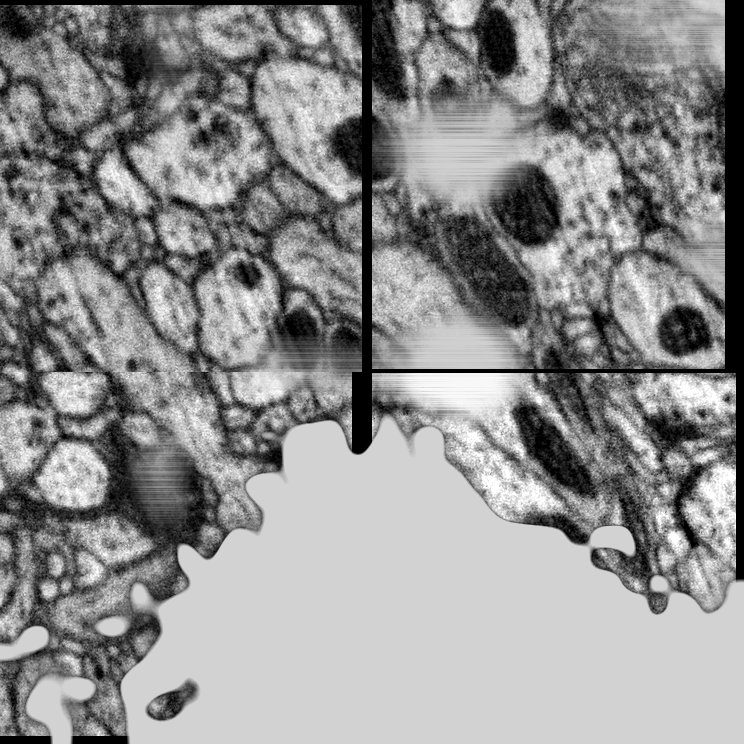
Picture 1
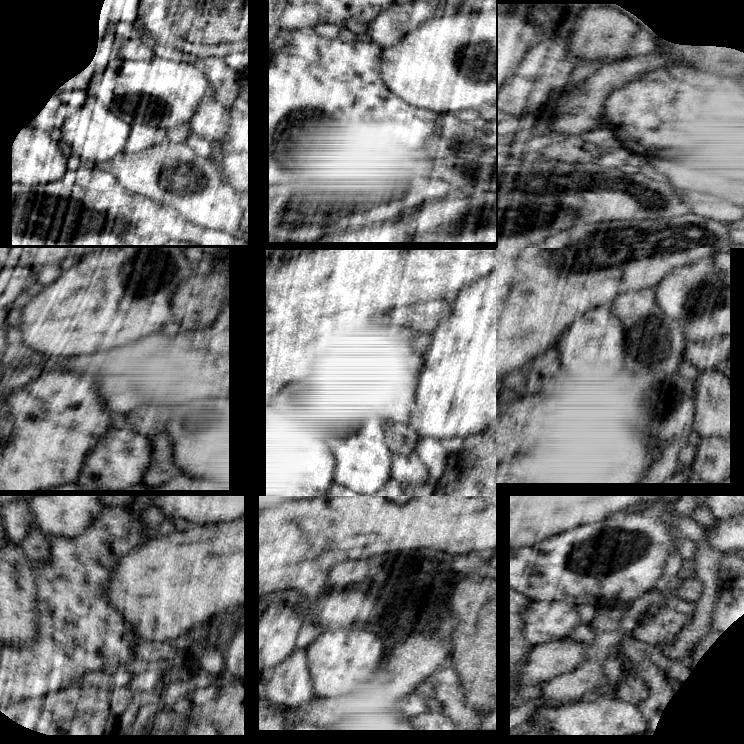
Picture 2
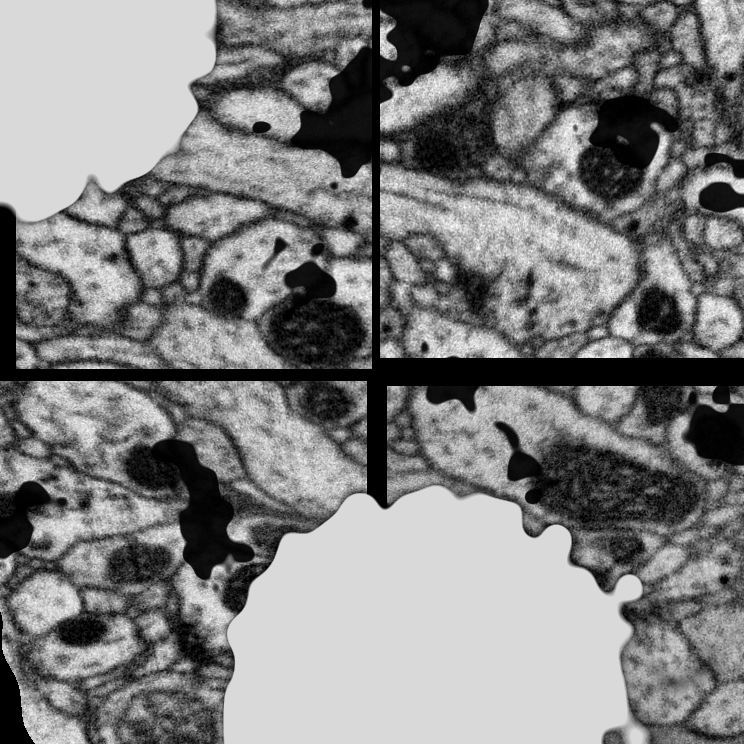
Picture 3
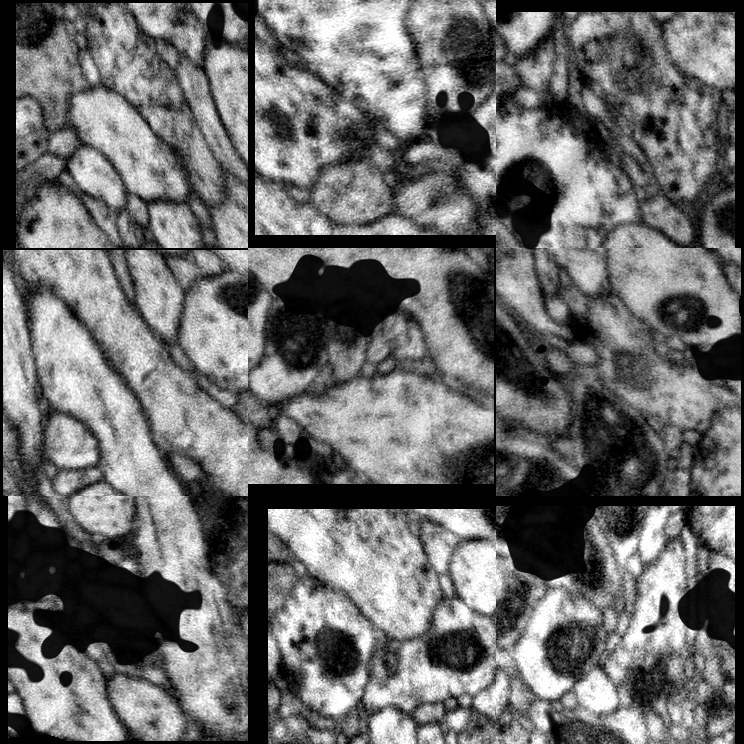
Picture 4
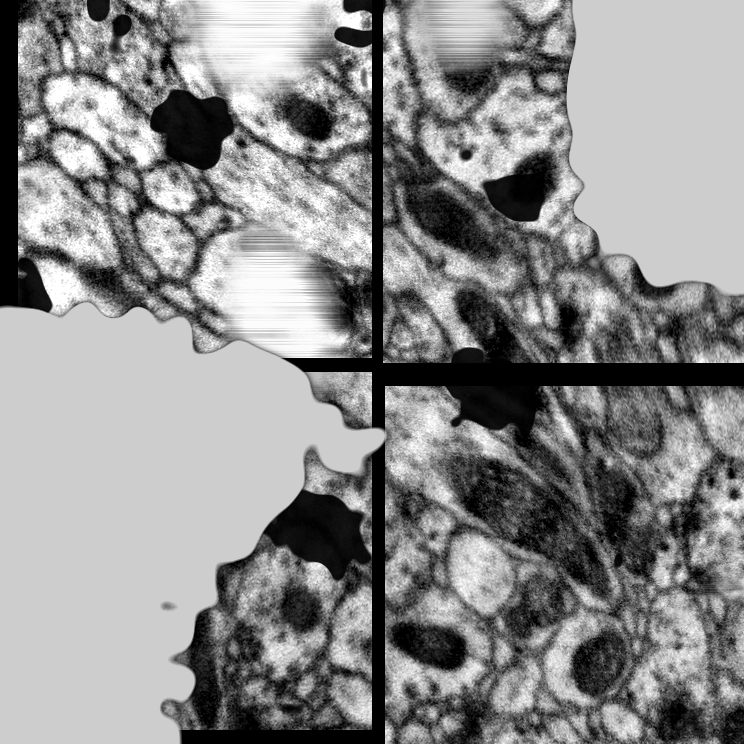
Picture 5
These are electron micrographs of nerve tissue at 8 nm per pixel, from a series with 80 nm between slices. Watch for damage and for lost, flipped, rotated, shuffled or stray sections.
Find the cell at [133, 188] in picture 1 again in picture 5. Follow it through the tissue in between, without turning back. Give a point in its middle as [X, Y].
[78, 158]

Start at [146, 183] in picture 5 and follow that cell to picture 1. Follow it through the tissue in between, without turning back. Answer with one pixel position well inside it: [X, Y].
[182, 230]

